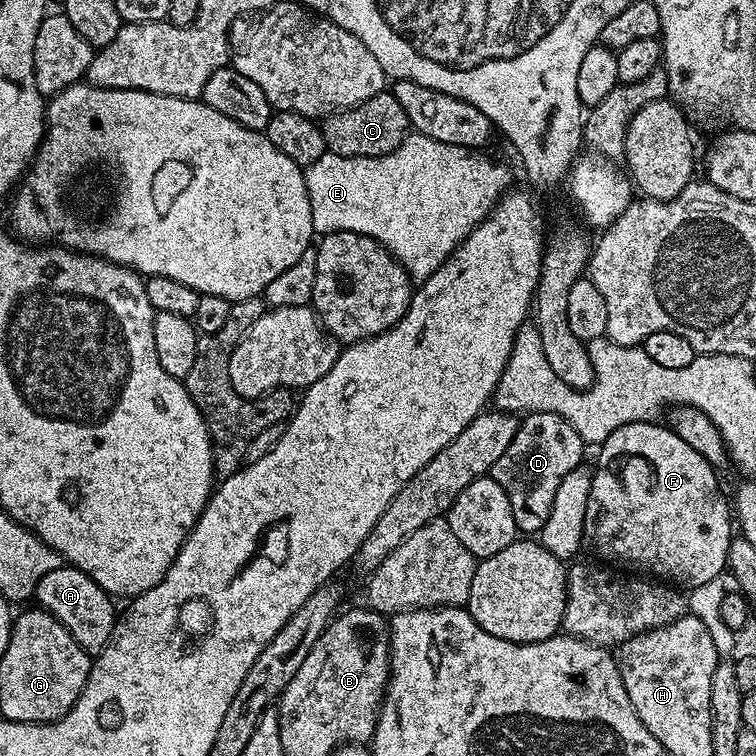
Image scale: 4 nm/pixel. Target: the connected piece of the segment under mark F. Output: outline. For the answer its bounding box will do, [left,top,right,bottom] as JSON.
[584,420,734,590]

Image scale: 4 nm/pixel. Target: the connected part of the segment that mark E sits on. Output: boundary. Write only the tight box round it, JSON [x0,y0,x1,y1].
[304,130,513,282]

